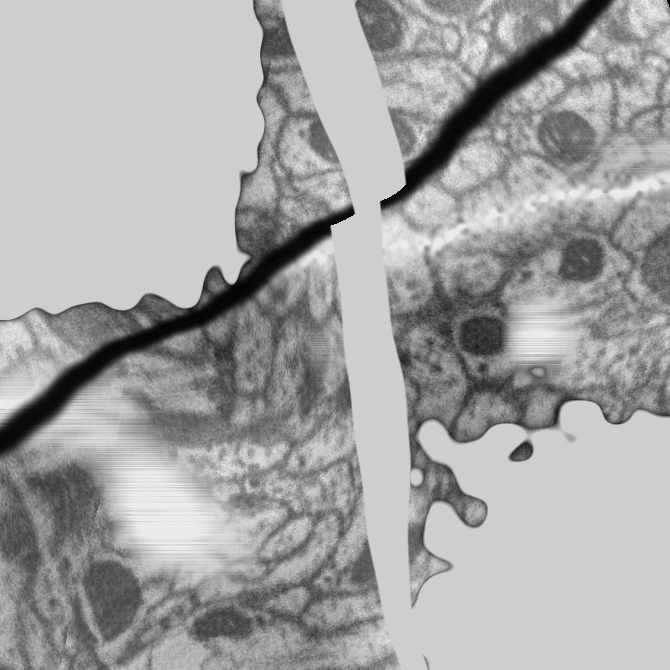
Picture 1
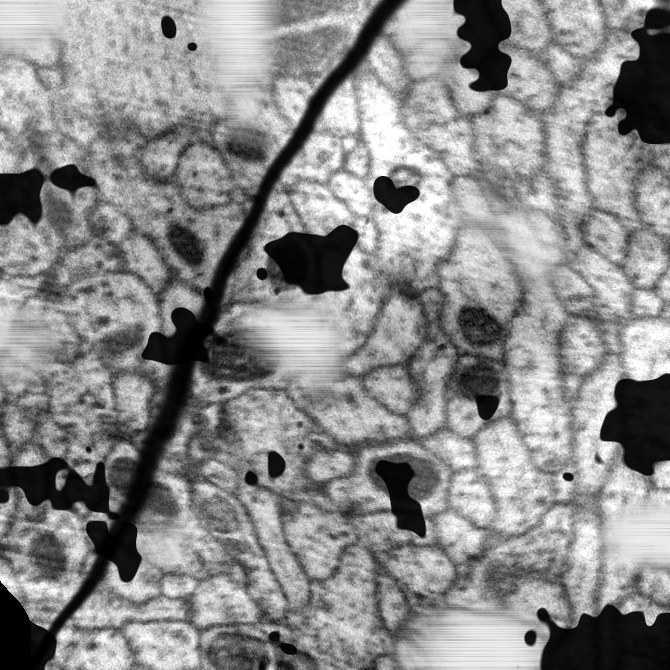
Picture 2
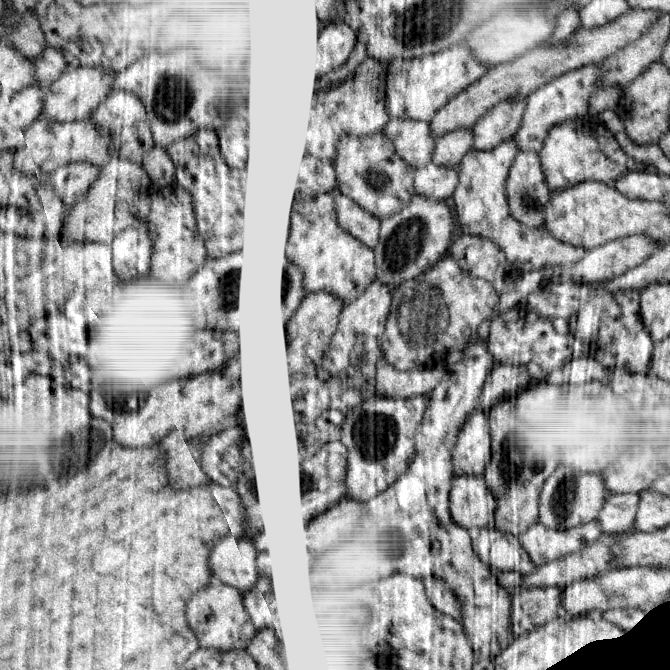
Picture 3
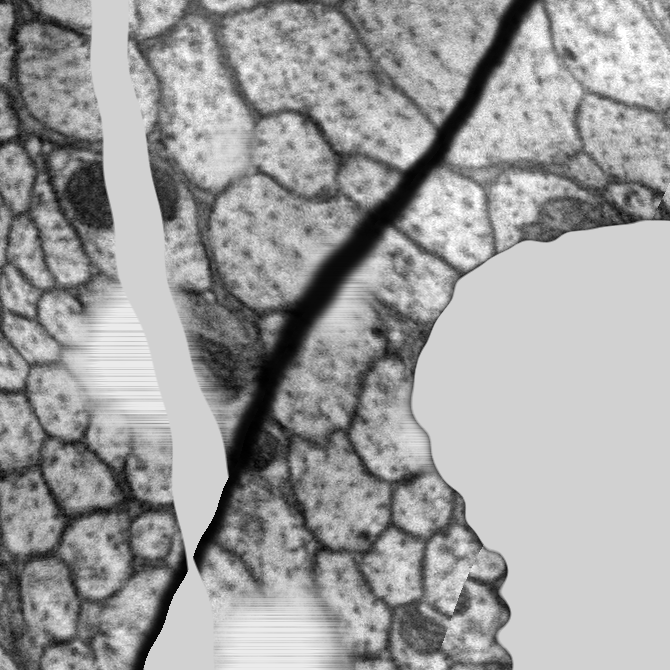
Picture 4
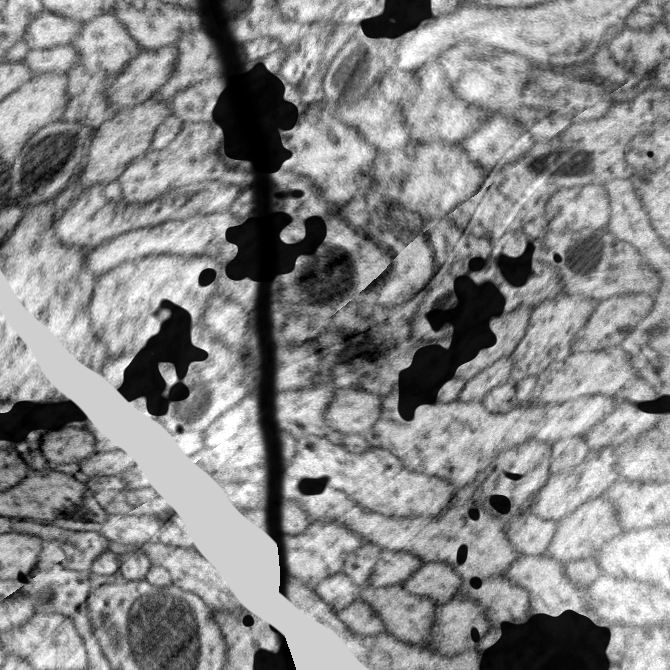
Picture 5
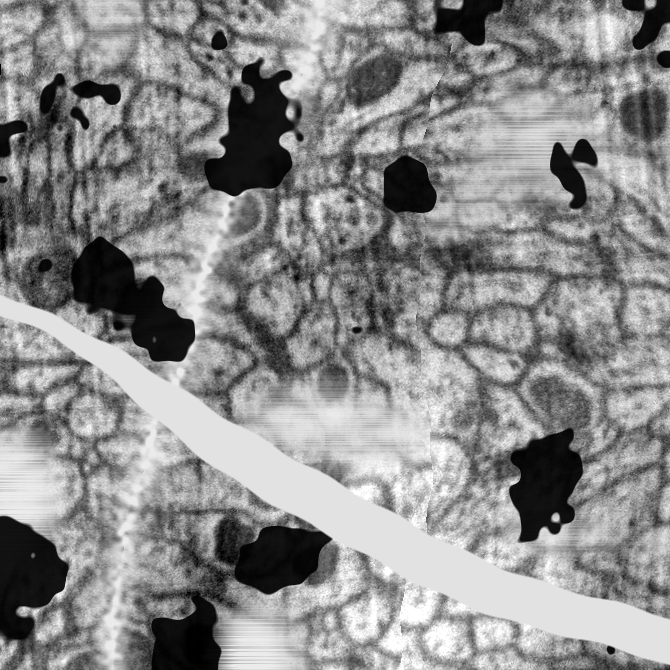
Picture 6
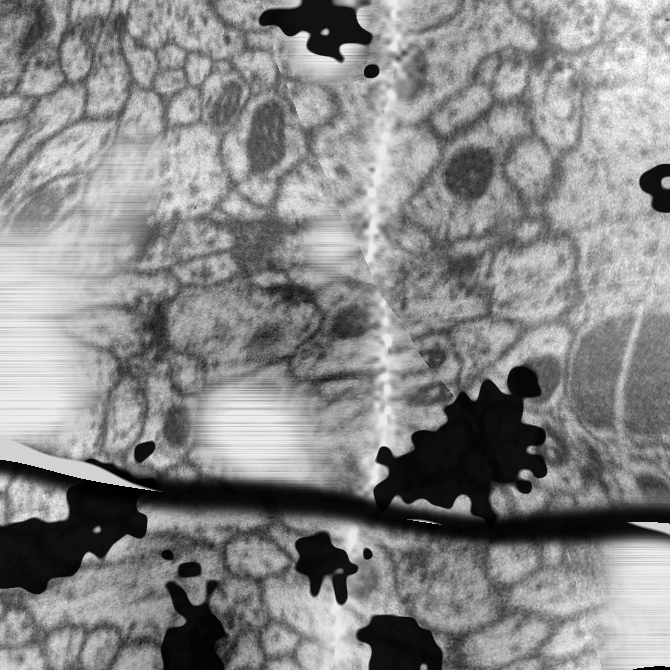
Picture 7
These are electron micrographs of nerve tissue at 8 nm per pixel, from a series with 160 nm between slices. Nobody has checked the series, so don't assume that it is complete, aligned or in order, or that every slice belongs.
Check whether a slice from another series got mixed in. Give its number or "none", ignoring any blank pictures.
4

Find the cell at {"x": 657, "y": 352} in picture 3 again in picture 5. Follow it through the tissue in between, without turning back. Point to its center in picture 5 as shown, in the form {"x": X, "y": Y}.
{"x": 53, "y": 155}

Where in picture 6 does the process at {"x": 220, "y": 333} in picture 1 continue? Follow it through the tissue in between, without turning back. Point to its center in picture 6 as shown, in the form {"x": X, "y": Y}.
{"x": 450, "y": 329}

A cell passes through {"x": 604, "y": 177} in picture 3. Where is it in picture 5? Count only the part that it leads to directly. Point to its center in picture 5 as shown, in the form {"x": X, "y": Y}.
{"x": 68, "y": 445}

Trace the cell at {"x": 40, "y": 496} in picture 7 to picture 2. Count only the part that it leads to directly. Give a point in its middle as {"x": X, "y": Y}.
{"x": 541, "y": 550}

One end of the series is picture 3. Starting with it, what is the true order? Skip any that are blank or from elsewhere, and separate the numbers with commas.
3, 7, 2, 5, 6, 1

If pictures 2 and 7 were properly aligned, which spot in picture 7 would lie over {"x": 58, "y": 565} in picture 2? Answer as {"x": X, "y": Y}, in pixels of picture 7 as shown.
{"x": 211, "y": 27}

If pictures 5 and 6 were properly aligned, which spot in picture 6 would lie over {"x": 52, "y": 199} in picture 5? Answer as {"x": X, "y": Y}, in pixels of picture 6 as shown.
{"x": 26, "y": 219}

